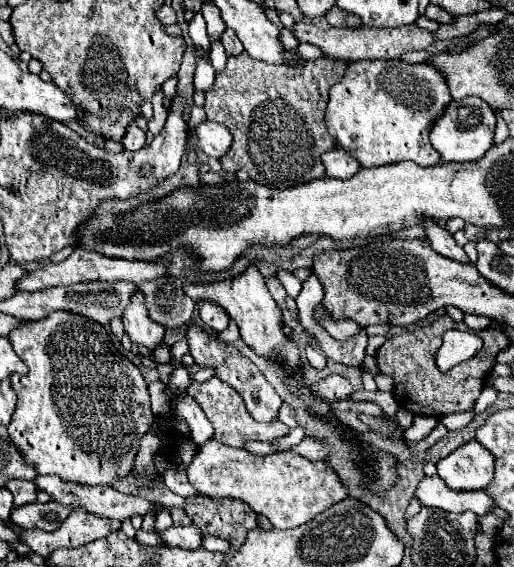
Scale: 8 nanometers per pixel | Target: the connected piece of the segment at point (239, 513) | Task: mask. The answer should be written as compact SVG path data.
M192 495L184 501L184 511L202 533L226 539L234 549L246 539L246 533L256 527L256 513L244 501L216 499L208 495Z

